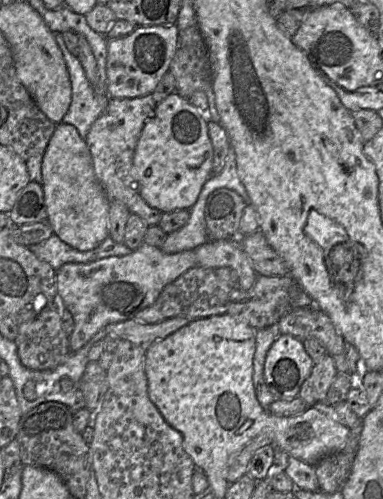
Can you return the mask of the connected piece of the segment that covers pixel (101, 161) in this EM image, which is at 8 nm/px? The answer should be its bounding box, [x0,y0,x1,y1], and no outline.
[85,94,156,207]

